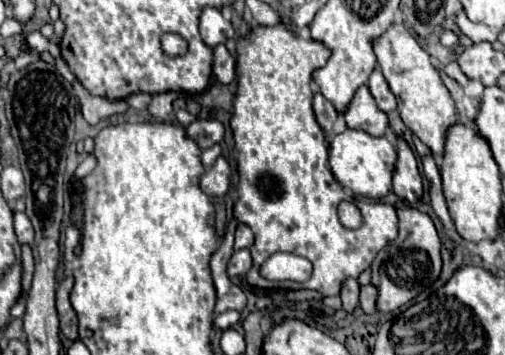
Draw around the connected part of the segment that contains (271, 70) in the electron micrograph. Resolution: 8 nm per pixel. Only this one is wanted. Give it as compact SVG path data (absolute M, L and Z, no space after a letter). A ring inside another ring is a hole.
M282 19L278 25L274 27L264 27L264 25L256 25L256 27L250 27L250 31L246 31L244 35L238 37L238 45L236 45L236 75L238 75L238 89L236 89L236 99L234 99L234 115L230 119L230 127L234 131L234 139L236 139L236 151L238 151L238 157L236 157L236 163L238 163L238 175L240 175L240 183L238 183L238 201L234 205L234 217L236 221L248 225L254 235L256 235L256 241L254 245L250 247L250 253L252 253L252 261L254 265L262 265L272 253L276 251L286 251L286 253L296 253L296 255L302 255L306 259L310 259L310 263L314 265L314 271L312 271L312 277L304 283L296 283L296 281L268 281L264 279L258 269L250 269L246 273L246 281L254 287L260 287L260 289L314 289L314 291L320 291L322 295L338 295L340 293L340 283L346 279L346 277L358 277L364 269L370 267L370 263L374 261L376 253L388 245L390 241L396 239L396 233L398 233L398 217L396 217L396 209L392 205L386 205L386 203L380 203L380 201L360 201L352 195L348 195L344 191L344 187L334 179L330 167L328 167L328 149L324 145L324 133L318 125L318 121L314 119L314 113L312 113L312 89L310 89L310 83L312 83L312 75L316 69L324 67L328 57L332 55L332 51L322 43L322 41L316 41L316 39L302 39L296 31L294 31L294 25L288 21L288 19ZM340 201L354 201L354 205L362 211L362 225L358 229L346 229L340 219L338 219L338 203Z

